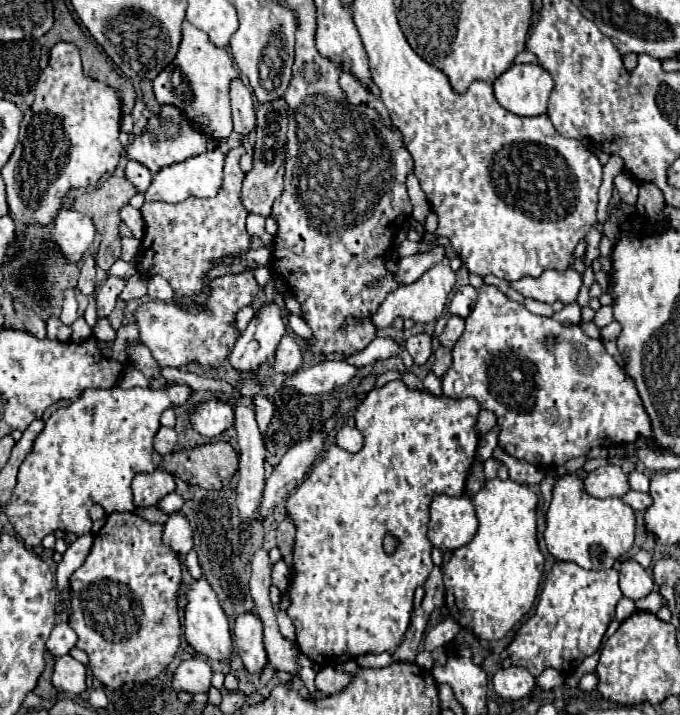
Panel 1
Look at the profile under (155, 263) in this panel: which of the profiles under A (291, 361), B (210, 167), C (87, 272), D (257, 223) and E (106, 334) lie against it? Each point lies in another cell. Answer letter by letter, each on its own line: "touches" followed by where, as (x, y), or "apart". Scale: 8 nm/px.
A: apart
B: touches (193, 195)
C: apart
D: touches (245, 227)
E: apart

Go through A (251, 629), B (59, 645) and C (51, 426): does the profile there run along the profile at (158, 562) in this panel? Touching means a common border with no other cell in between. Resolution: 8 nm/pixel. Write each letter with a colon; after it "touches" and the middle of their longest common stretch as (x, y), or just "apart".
A: apart
B: touches (74, 631)
C: touches (120, 511)

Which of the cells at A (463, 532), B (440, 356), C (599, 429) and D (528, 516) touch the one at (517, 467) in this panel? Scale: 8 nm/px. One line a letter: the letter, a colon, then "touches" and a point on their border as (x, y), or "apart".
A: apart
B: apart
C: touches (521, 459)
D: touches (521, 482)

